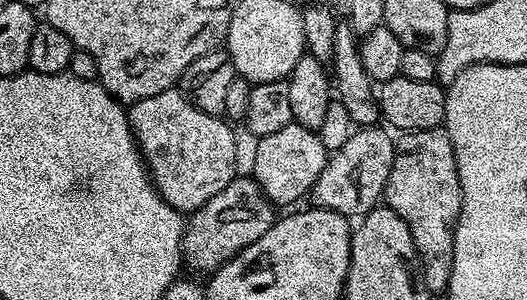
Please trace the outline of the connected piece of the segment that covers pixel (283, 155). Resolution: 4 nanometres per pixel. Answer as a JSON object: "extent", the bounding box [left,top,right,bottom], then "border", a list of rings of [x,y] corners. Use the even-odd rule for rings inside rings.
{"extent":[250,123,329,207],"border":[[[294,123],[281,127],[281,131],[273,131],[273,135],[258,138],[254,144],[255,162],[250,172],[268,201],[276,207],[306,198],[317,183],[329,156],[329,150],[321,143],[316,130]]]}

